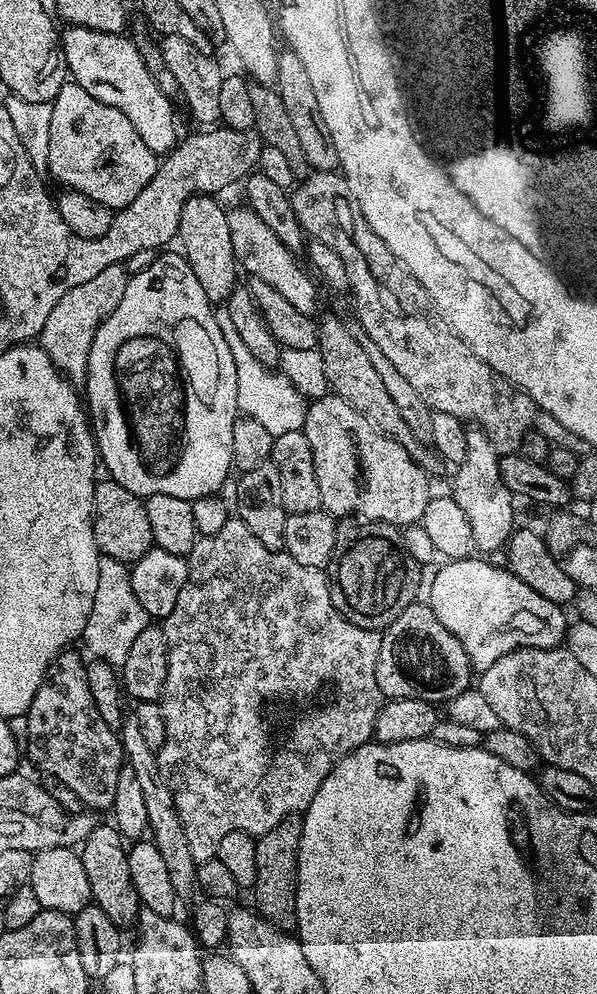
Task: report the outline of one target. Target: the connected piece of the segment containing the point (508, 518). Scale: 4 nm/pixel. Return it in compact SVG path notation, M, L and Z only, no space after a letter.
M468 426L465 427L465 432L466 458L462 458L462 462L455 465L456 477L452 480L450 495L470 524L475 551L480 554L496 552L499 548L501 551L514 531L514 523L512 524L514 497L512 491L506 486L506 482L502 482L501 456L496 453L484 431L478 426Z

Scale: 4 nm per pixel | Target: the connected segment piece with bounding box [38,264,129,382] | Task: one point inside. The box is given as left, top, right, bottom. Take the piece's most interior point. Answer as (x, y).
(69, 332)

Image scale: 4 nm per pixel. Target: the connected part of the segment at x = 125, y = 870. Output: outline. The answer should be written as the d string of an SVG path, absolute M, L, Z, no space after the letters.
M97 823L88 831L83 844L79 845L78 855L83 868L86 869L86 878L90 881L91 903L97 904L114 922L117 928L127 930L135 925L140 918L141 903L138 890L134 890L134 882L130 878L130 862L128 861L128 848L126 841L111 823Z

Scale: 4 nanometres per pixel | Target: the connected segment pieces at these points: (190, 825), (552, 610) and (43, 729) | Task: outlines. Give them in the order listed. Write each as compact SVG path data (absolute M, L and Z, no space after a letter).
M230 518L226 526L218 530L218 534L200 536L186 559L188 580L182 586L182 594L178 594L178 602L174 602L174 610L162 620L168 643L168 669L164 694L158 703L166 722L166 742L162 742L156 757L172 791L182 830L186 830L190 854L194 854L196 863L201 864L215 857L218 842L222 842L222 834L242 830L259 838L266 834L266 830L274 830L282 818L304 813L310 802L314 802L318 786L322 786L326 774L334 770L337 762L373 739L374 718L378 718L378 710L383 706L385 698L376 677L381 633L374 628L354 626L354 622L350 622L337 610L332 601L331 583L321 569L302 566L302 562L294 562L288 552L275 552L262 546L262 542L258 542L258 538L246 530L239 518Z
M476 558L449 559L441 563L437 570L437 578L431 587L428 607L434 610L438 622L462 642L462 650L466 650L466 658L470 658L473 669L477 673L490 670L498 658L510 654L519 648L558 648L568 633L569 618L564 617L565 609L559 604L542 598L542 594L534 594L526 582L518 579L507 567L487 564L487 559Z
M65 650L57 654L46 671L44 671L44 681L42 686L38 686L38 694L34 694L34 702L30 702L26 713L28 741L26 745L26 756L37 764L37 769L40 772L50 774L55 783L66 786L70 790L74 790L74 794L78 794L81 805L92 808L104 808L104 810L111 809L114 802L114 790L118 786L118 774L121 768L125 767L126 761L124 759L124 751L120 745L120 738L117 729L112 728L107 722L106 718L102 718L102 714L98 714L98 706L94 706L94 694L90 694L90 682L86 682L86 670L88 665L85 657L80 657L78 653L72 652L76 650Z

